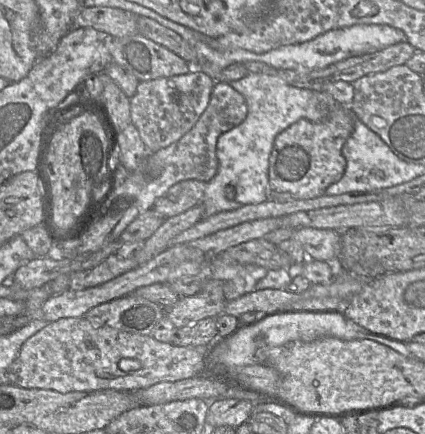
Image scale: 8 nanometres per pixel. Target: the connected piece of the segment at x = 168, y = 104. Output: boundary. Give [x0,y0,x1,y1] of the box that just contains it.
[129,68,215,151]

